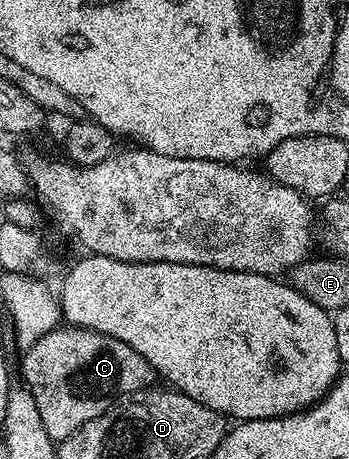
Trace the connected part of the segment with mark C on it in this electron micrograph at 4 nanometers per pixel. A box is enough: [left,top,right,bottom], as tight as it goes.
[20,324,155,443]

